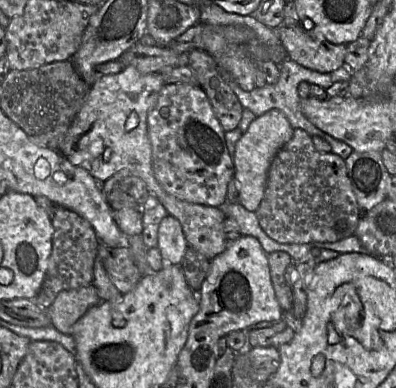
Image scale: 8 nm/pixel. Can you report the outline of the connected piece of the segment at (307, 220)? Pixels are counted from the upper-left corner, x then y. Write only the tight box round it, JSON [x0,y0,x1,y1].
[255,129,363,244]

